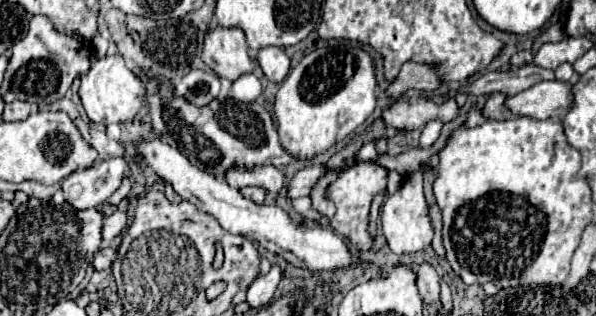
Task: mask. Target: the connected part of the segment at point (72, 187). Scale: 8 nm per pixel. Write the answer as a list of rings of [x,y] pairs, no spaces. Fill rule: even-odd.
[[[123,158],[101,160],[87,170],[77,170],[61,182],[65,200],[75,210],[97,208],[121,186],[127,162]]]

